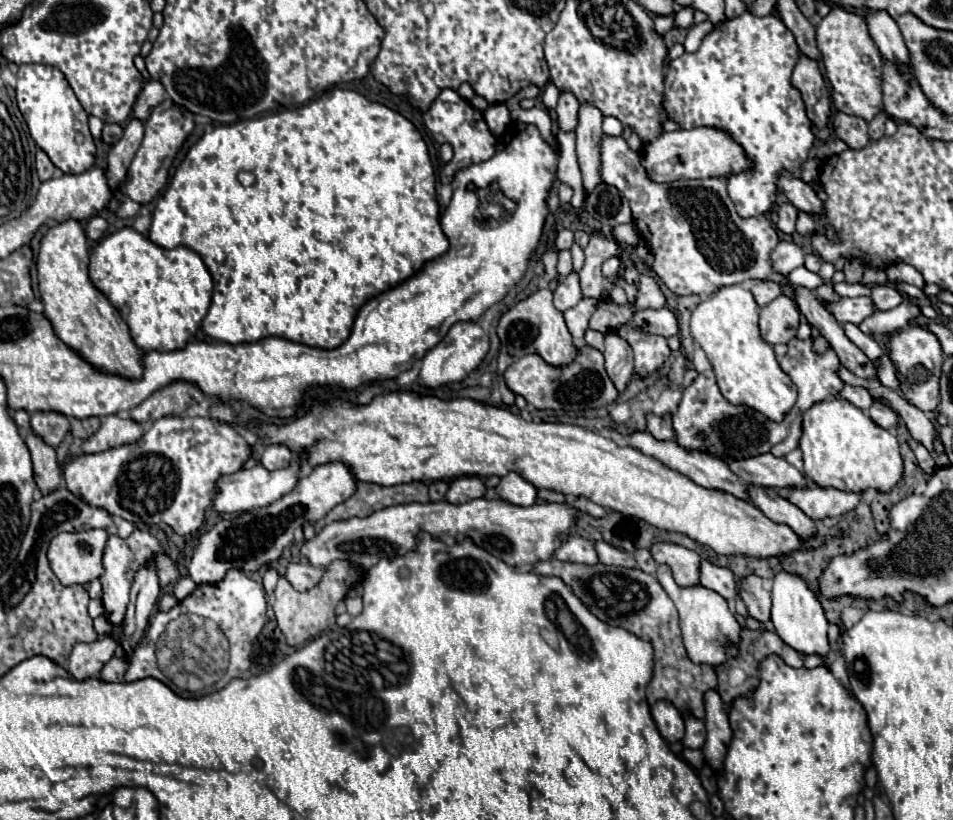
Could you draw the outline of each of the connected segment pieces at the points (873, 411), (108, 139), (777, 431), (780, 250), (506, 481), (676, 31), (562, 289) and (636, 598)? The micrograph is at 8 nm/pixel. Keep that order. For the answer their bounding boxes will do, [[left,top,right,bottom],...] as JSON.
[[869,402,899,430],[103,124,123,146],[673,370,791,458],[771,240,803,274],[495,472,537,506],[663,28,689,48],[553,272,583,312],[533,556,717,718]]

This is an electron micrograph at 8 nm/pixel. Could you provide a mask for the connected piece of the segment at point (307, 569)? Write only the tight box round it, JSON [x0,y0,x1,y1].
[285,564,323,592]

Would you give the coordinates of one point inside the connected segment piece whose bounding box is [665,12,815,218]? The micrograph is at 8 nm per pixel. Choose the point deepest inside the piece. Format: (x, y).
(739, 80)

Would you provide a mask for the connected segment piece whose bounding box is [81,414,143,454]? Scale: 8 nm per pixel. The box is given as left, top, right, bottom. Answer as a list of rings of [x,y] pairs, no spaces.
[[[111,414],[111,416],[103,418],[99,430],[93,436],[89,436],[87,440],[81,442],[81,448],[87,454],[105,452],[115,446],[131,444],[131,442],[139,440],[141,434],[143,434],[143,428],[137,422]]]

